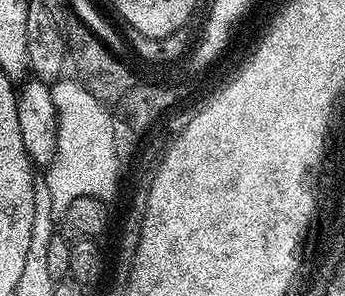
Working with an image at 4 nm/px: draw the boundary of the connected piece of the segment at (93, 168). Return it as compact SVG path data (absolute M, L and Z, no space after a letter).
M68 77L59 79L51 88L57 115L58 131L54 157L46 168L43 182L49 189L50 213L56 221L62 220L69 209L69 201L77 195L97 195L109 197L113 193L115 157L111 147L111 125L108 112L101 109L99 102L89 97L83 83L71 81Z

